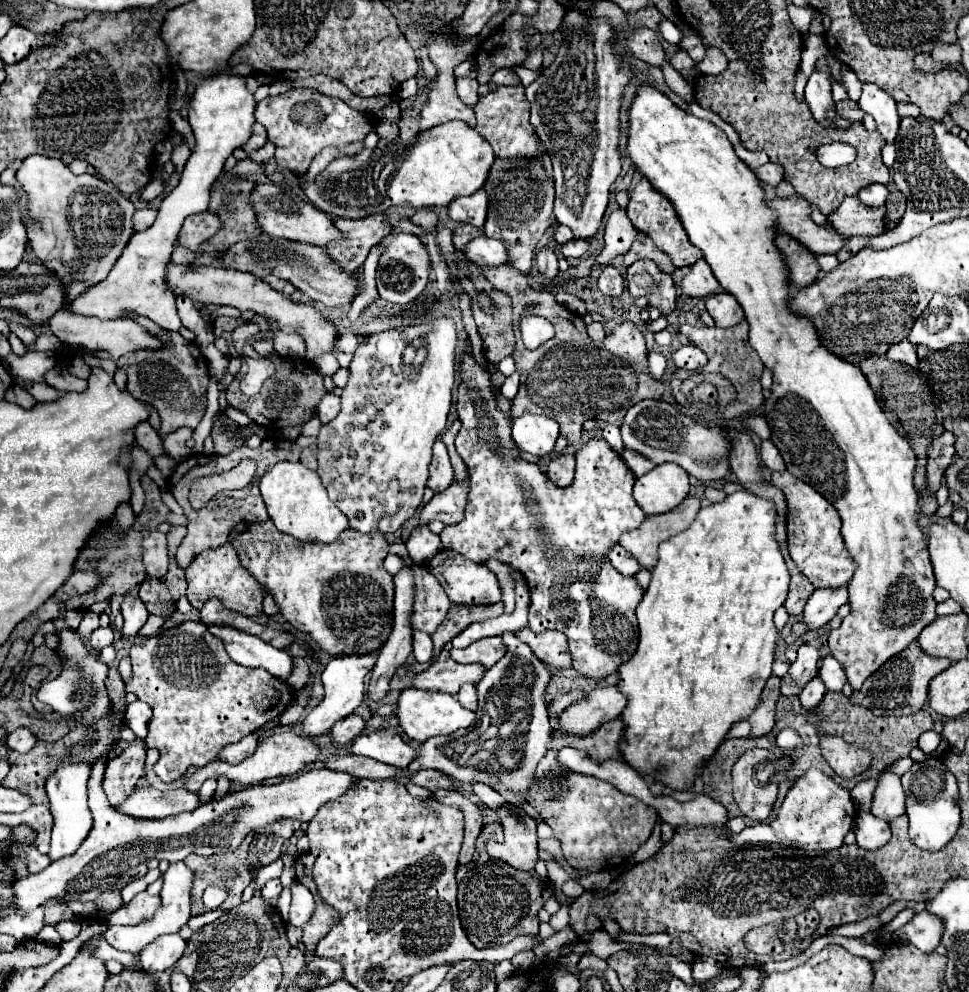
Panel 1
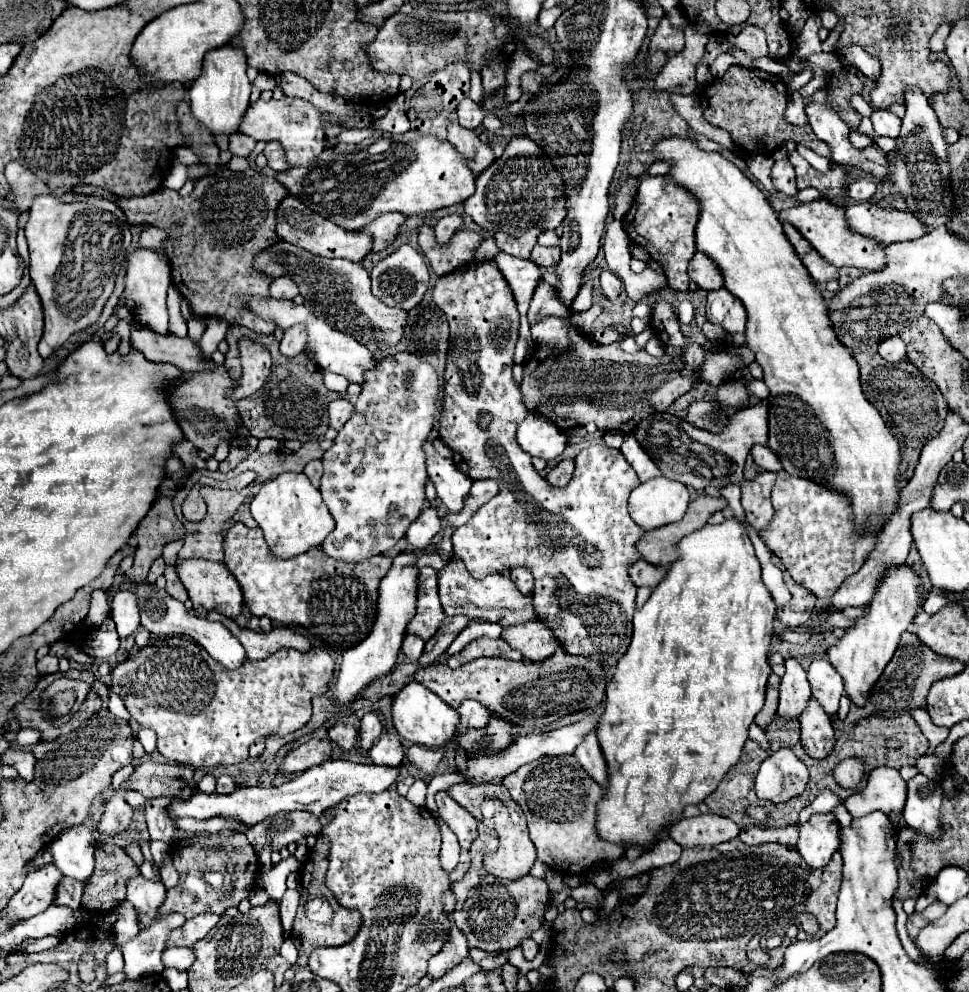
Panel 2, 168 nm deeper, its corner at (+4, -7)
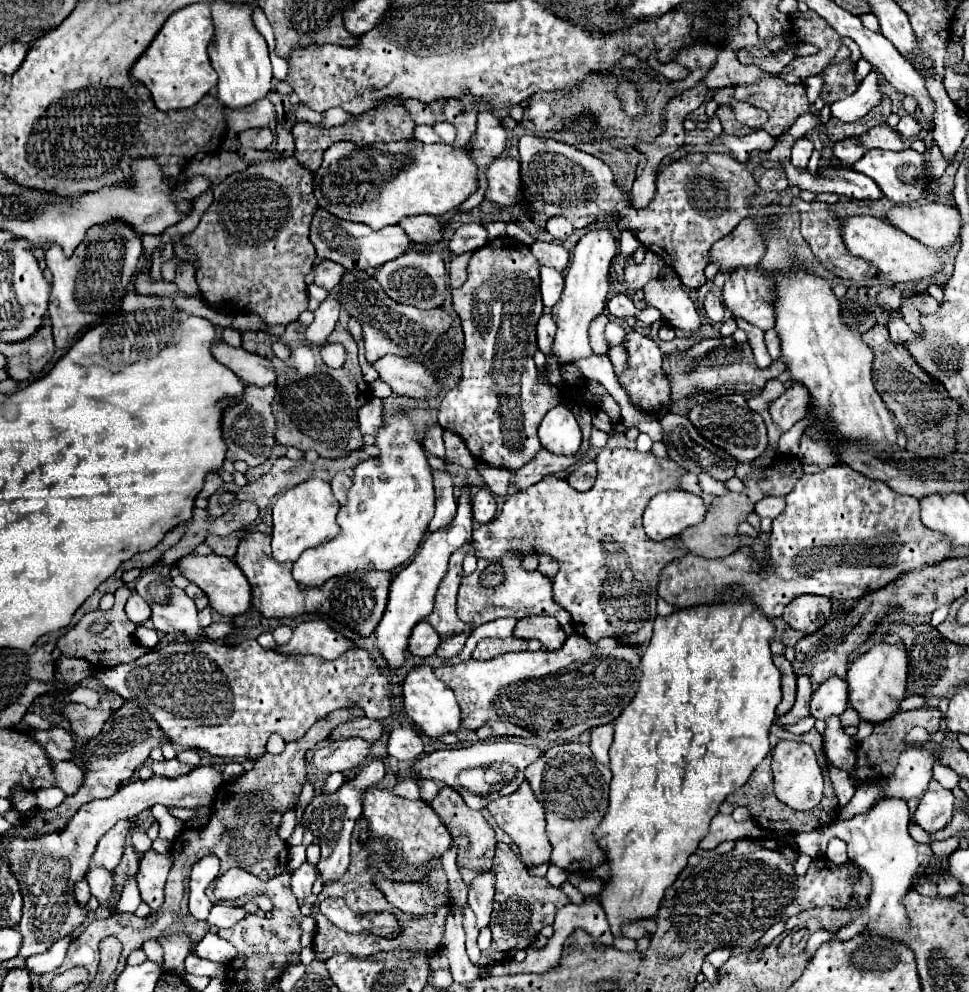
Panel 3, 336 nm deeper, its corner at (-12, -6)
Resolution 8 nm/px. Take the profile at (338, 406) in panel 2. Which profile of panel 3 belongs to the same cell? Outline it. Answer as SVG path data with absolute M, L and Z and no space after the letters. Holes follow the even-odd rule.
M370 398L358 412L358 426L362 434L376 436L378 428L382 426L382 400Z

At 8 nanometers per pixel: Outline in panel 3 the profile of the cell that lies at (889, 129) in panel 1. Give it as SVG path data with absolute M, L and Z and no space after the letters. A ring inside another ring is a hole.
M904 114L898 122L898 134L904 136L904 138L914 138L918 132L920 132L920 124L910 116L910 114Z

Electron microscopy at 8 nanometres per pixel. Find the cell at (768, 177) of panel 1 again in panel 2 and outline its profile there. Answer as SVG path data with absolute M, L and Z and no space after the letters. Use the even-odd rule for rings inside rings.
M782 159L782 161L776 161L774 167L772 167L772 181L776 185L776 189L784 195L790 195L794 197L798 193L798 187L796 187L796 179L794 179L794 167L788 159Z

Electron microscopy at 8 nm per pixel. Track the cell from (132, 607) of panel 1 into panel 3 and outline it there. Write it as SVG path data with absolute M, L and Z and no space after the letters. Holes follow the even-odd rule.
M132 594L126 602L126 614L136 626L142 626L152 616L152 610L148 608L148 602L144 598L140 598L138 594Z

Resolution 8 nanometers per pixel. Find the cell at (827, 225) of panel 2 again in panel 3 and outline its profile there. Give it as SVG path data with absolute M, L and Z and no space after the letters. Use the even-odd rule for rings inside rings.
M846 216L840 218L840 230L842 240L848 248L848 252L856 258L862 258L878 268L878 272L890 280L892 284L906 284L906 282L920 282L930 280L940 268L942 258L934 250L926 248L918 240L910 238L908 234L900 232L898 228L890 226L888 222L874 218L874 216Z

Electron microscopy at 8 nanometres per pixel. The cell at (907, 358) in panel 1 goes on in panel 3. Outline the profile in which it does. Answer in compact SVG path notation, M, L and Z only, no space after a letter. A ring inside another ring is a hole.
M894 314L890 318L888 330L890 330L890 336L892 336L894 344L902 344L904 346L904 344L908 344L908 342L912 342L916 338L916 334L908 328L908 324L902 320L900 314Z

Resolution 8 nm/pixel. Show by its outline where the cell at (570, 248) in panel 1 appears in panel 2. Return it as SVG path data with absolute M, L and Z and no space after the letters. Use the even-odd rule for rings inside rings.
M534 245L532 253L530 253L530 261L536 263L538 267L556 265L556 263L560 261L560 247L542 247L542 245Z

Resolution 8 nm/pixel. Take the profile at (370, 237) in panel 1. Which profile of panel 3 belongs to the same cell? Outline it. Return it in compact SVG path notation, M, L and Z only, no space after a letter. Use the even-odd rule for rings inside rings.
M406 216L400 222L400 228L408 234L414 248L424 248L430 242L438 242L440 222L436 216Z

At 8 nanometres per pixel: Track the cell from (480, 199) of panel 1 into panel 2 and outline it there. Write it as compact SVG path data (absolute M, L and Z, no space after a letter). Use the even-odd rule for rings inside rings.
M448 215L448 217L442 217L438 221L438 225L434 227L434 233L436 233L436 241L438 245L448 245L452 235L462 227L462 217L460 215Z

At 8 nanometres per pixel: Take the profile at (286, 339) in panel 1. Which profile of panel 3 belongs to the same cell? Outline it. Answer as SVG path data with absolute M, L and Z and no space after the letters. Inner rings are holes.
M328 296L320 306L318 310L314 312L314 322L306 328L304 336L306 336L306 342L312 344L312 346L322 346L328 336L332 334L336 322L338 322L338 314L340 314L340 304L336 298Z

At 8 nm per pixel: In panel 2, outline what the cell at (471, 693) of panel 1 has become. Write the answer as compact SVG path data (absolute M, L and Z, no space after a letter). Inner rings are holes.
M464 701L464 705L460 705L458 709L458 715L460 715L460 723L456 725L458 735L464 735L468 729L484 729L490 721L488 709L484 709L484 705L480 705L478 701Z

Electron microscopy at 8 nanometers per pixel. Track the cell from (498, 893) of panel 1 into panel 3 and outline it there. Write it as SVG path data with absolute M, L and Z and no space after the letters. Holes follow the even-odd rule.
M498 842L496 846L494 876L496 876L496 896L494 896L494 910L490 920L492 946L486 952L482 952L480 966L514 958L514 954L522 948L528 948L532 940L540 934L542 926L552 924L556 912L570 902L568 896L560 888L552 886L546 878L528 874L518 854L504 842Z

